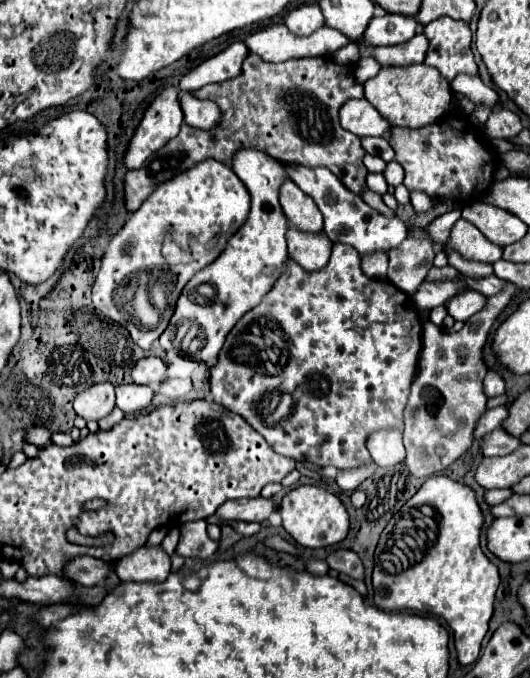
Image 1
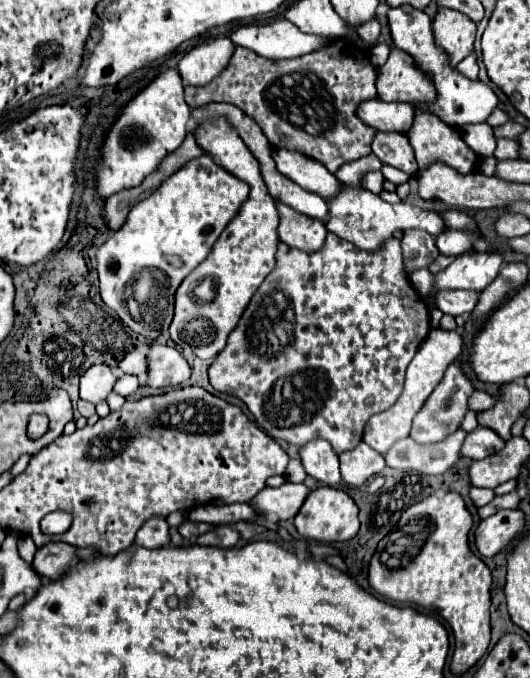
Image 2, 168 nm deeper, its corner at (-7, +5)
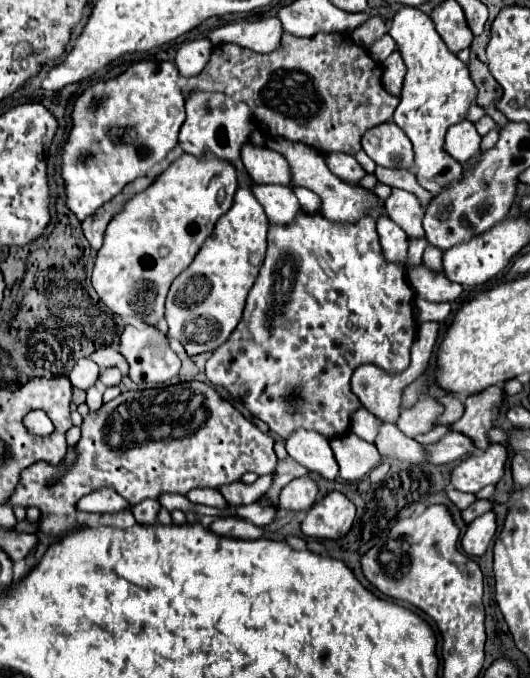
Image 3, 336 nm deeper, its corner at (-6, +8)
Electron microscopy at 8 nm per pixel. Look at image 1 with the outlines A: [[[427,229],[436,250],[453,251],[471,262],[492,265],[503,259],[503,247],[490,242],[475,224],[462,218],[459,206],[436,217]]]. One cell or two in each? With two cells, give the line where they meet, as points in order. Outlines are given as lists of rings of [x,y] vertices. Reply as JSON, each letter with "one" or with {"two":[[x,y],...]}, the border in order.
{"A":{"two":[[462,218],[451,227],[444,243],[436,245]]}}

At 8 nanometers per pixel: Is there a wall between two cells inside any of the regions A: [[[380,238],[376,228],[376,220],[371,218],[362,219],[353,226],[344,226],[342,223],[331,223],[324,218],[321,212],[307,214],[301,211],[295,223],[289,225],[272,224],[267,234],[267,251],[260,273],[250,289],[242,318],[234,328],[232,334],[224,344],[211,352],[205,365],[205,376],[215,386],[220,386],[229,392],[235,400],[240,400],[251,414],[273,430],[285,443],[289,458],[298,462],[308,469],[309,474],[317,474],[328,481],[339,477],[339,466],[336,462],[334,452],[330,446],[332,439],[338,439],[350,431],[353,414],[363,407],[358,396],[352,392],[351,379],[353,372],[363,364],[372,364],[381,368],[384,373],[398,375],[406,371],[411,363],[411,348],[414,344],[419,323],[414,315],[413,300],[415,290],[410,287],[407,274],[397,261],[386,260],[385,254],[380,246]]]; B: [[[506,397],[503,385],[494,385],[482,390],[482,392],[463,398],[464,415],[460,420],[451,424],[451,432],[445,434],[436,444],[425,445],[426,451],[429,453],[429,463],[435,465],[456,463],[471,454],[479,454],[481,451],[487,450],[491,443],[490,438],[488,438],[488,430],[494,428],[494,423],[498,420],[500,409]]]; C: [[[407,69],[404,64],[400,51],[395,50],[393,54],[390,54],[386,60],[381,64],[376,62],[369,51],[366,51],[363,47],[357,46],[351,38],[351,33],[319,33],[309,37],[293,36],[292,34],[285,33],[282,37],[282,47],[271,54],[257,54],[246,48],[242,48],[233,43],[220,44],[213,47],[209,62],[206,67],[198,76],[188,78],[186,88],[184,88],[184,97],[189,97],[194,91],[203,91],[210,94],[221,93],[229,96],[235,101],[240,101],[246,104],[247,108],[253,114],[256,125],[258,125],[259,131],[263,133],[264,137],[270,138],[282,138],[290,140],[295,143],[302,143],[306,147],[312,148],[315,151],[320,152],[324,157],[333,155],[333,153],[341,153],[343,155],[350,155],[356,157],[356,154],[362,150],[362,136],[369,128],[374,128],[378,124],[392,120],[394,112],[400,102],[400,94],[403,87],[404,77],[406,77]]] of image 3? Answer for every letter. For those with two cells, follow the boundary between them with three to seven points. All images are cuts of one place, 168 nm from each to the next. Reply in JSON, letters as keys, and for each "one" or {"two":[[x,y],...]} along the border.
{"A":{"two":[[282,440],[301,428],[317,431],[331,440]]},"B":{"two":[[451,431],[461,431],[481,450]]},"C":{"two":[[382,64],[381,85],[388,93],[398,97]]}}

